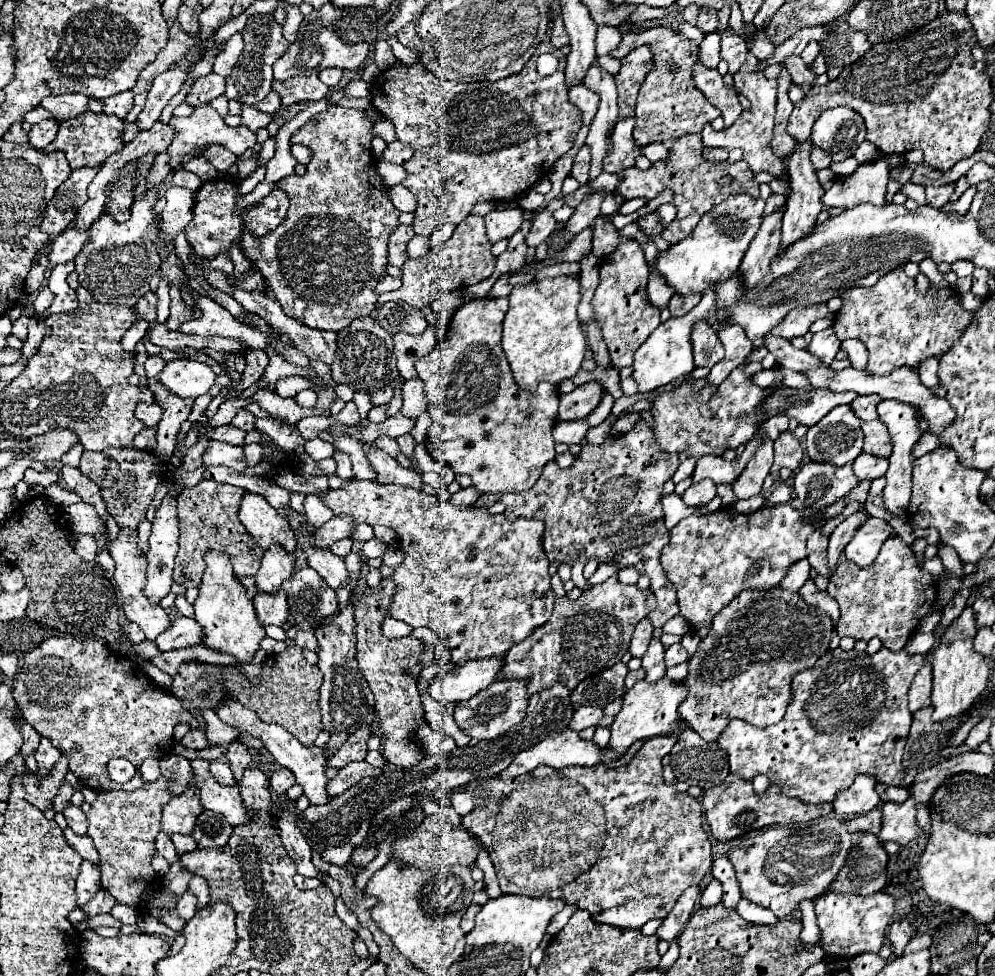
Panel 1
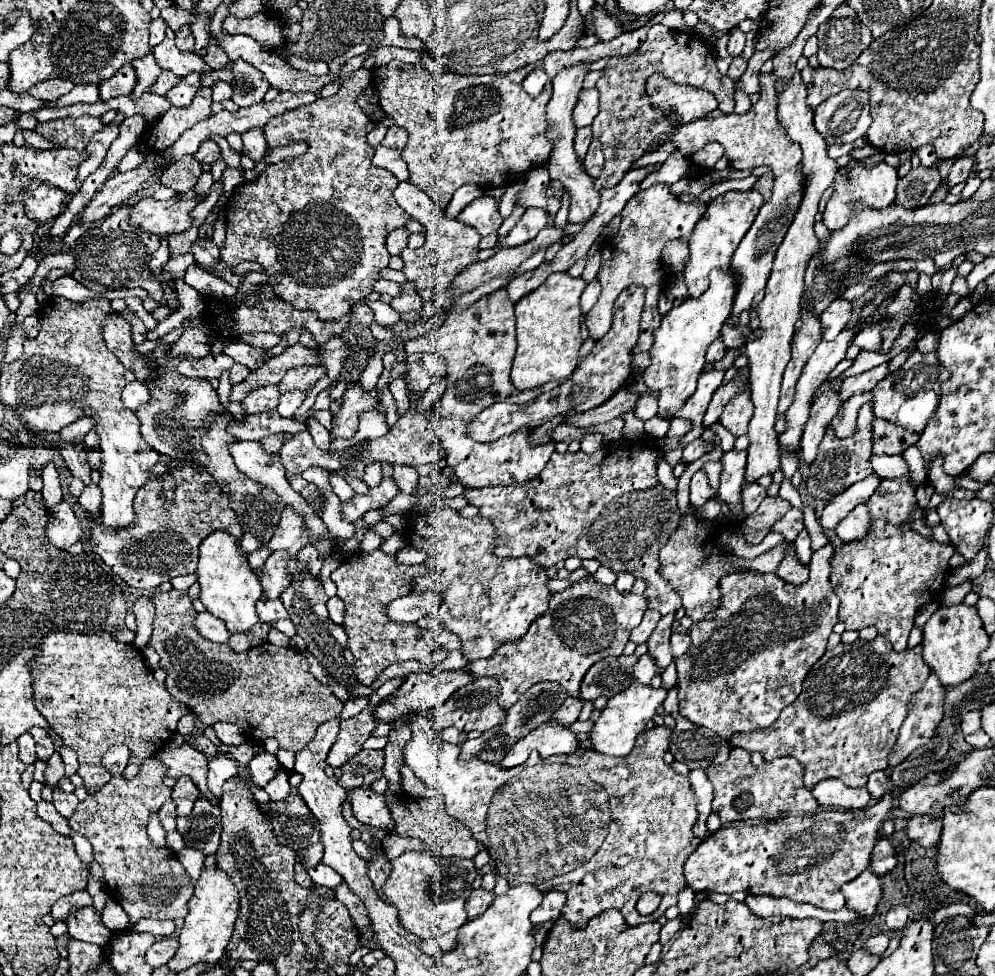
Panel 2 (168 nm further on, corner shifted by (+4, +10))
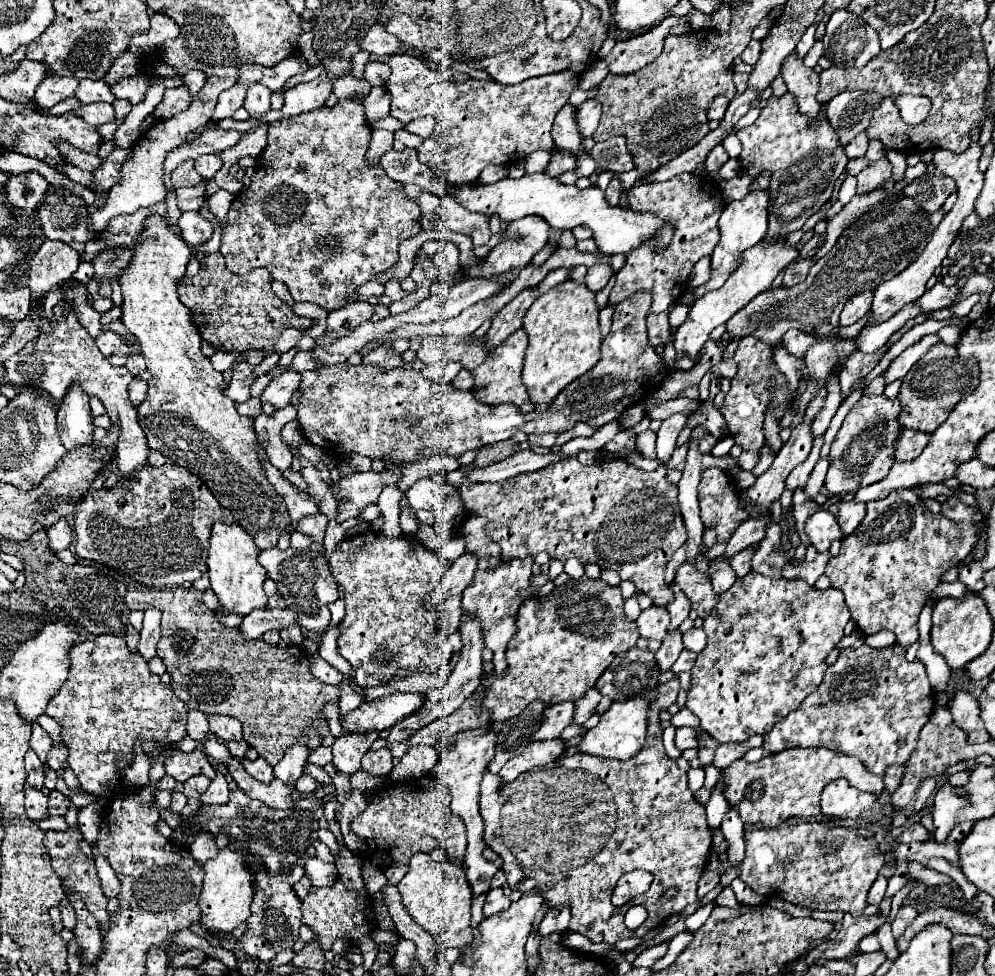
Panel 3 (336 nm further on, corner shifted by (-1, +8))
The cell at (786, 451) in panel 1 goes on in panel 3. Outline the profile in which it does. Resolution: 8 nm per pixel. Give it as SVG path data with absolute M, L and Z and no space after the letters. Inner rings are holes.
M793 490L793 516L795 516L795 522L797 522L797 532L801 536L801 542L805 546L809 546L807 542L807 536L803 534L803 522L807 520L807 514L813 514L817 510L815 502L807 502L807 498L803 498L803 490Z

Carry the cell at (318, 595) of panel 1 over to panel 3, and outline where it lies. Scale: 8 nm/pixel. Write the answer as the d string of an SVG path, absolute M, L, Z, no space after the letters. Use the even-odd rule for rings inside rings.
M317 512L317 514L313 514L313 516L301 518L297 530L299 530L301 534L311 536L317 544L323 544L323 532L325 532L325 526L327 526L327 516L323 516L321 512Z

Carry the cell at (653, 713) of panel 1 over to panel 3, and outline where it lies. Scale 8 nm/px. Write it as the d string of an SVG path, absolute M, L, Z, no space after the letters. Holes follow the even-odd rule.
M647 698L613 702L611 708L601 716L599 724L583 736L583 740L579 744L579 750L587 752L587 754L601 756L601 758L615 758L615 760L629 760L633 756L637 756L637 752L645 744L647 710L649 710L649 700Z

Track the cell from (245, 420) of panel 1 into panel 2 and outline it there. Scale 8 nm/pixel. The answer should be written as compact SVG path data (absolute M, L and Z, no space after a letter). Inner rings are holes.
M266 386L266 388L256 388L254 392L250 392L242 404L248 414L258 414L264 410L274 410L278 406L278 398L280 398L278 388Z

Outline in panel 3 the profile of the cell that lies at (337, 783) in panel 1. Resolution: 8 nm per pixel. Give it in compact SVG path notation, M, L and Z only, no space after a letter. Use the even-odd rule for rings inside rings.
M387 748L381 750L369 750L361 760L361 770L369 776L387 776L393 768L391 764L391 752Z

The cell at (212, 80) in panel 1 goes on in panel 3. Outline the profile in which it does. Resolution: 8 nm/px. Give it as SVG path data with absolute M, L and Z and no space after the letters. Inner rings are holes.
M187 86L165 90L165 96L159 102L159 106L155 108L153 116L155 118L169 118L169 116L175 116L175 114L187 110L189 104L191 104L191 92Z

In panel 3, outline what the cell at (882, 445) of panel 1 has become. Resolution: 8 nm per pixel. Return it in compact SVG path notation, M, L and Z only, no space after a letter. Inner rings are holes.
M903 428L895 440L895 460L907 462L917 458L929 442L929 434Z

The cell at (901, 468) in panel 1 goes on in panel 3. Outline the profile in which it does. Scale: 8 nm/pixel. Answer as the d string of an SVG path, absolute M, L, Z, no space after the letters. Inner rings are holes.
M899 488L893 490L887 498L875 500L867 504L867 516L859 524L859 528L841 540L839 556L833 556L827 562L825 574L831 580L831 586L845 594L845 602L851 610L851 618L863 630L863 634L875 634L879 630L891 630L897 636L897 644L909 648L917 642L917 620L919 612L925 606L929 594L937 584L941 584L941 576L955 564L963 562L971 552L977 540L975 522L957 524L947 520L945 516L933 516L925 502L911 490Z

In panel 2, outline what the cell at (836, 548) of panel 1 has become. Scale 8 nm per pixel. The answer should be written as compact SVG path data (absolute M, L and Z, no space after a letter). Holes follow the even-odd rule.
M830 544L824 546L824 548L820 548L820 550L816 550L814 556L812 556L812 562L810 562L810 580L806 584L800 584L798 586L785 582L782 578L778 578L776 574L762 576L762 574L750 572L750 570L736 570L736 572L730 572L730 574L722 576L722 580L720 580L722 598L720 598L718 608L710 616L706 616L706 620L700 620L700 622L694 622L692 624L692 628L690 628L692 646L690 646L690 650L684 656L676 658L678 682L680 682L680 696L678 696L680 698L680 714L684 718L688 718L690 722L694 722L698 726L704 726L704 728L714 730L724 740L730 740L732 734L738 734L738 732L754 732L754 730L760 730L760 728L766 728L766 726L774 724L774 720L778 720L780 712L798 698L798 694L802 692L802 682L804 682L806 674L824 656L828 636L832 634L832 628L838 622L838 596L834 594L832 584L830 584L830 578L828 578L830 576L830 558L832 558L832 552L834 552L834 548Z

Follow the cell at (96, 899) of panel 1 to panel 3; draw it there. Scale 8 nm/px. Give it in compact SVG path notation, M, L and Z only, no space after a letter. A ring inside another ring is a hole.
M67 898L59 904L59 910L61 910L63 926L65 926L67 930L73 930L73 928L75 928L75 910L71 908L71 902L69 902Z

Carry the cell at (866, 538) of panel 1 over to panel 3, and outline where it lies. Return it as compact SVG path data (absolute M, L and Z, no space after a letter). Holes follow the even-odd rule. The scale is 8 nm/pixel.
M841 502L839 506L839 526L845 536L849 536L865 518L865 504L855 504L855 502Z

